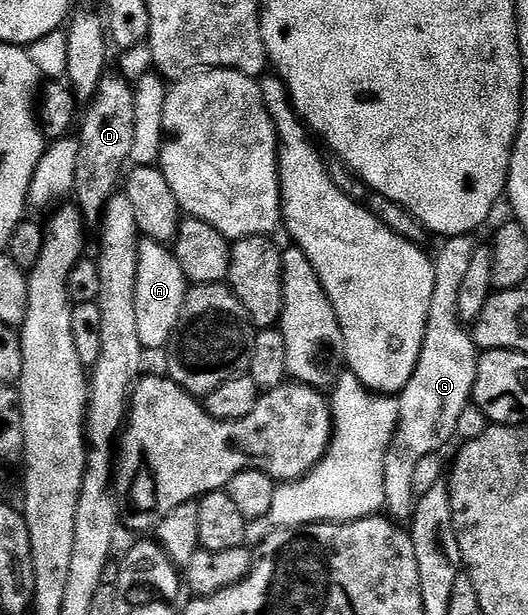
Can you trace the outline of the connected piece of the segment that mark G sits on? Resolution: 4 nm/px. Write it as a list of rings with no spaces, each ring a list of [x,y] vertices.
[[[453,235],[439,252],[434,252],[435,284],[429,301],[429,317],[421,357],[413,369],[413,377],[398,392],[401,405],[399,428],[395,430],[389,453],[385,457],[385,511],[392,520],[410,520],[417,502],[413,489],[413,473],[421,457],[442,452],[450,439],[456,438],[455,430],[461,413],[469,406],[475,390],[480,350],[471,339],[471,332],[459,318],[457,297],[477,243],[471,235]]]

